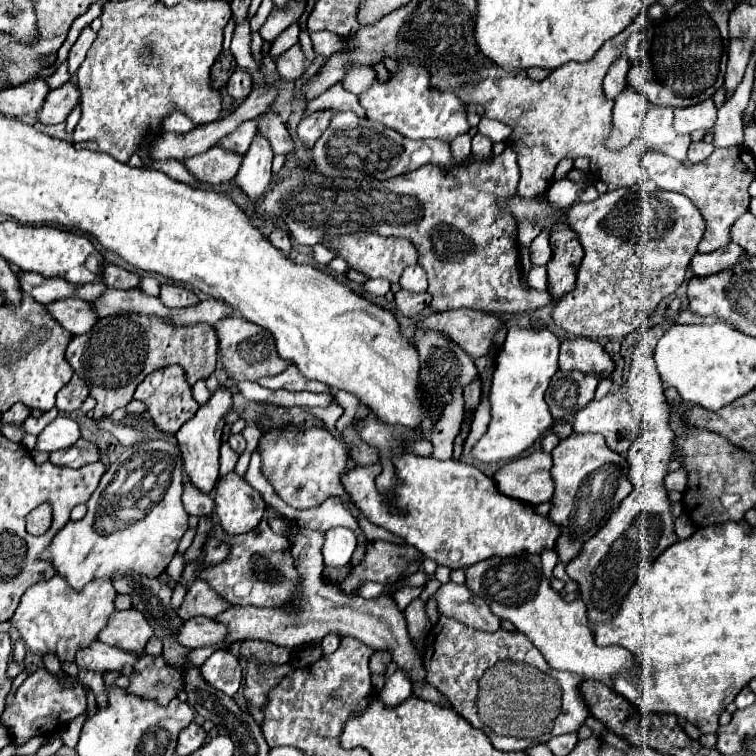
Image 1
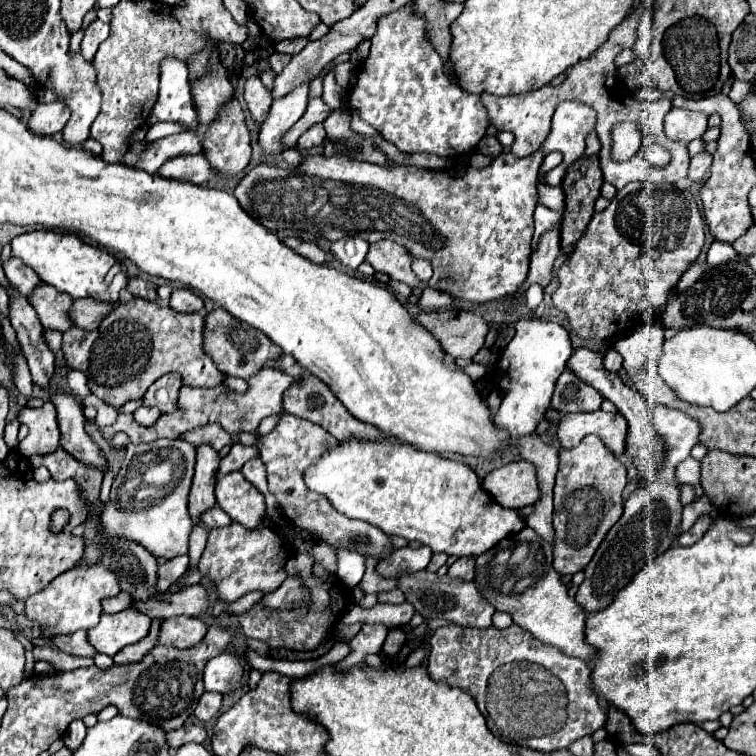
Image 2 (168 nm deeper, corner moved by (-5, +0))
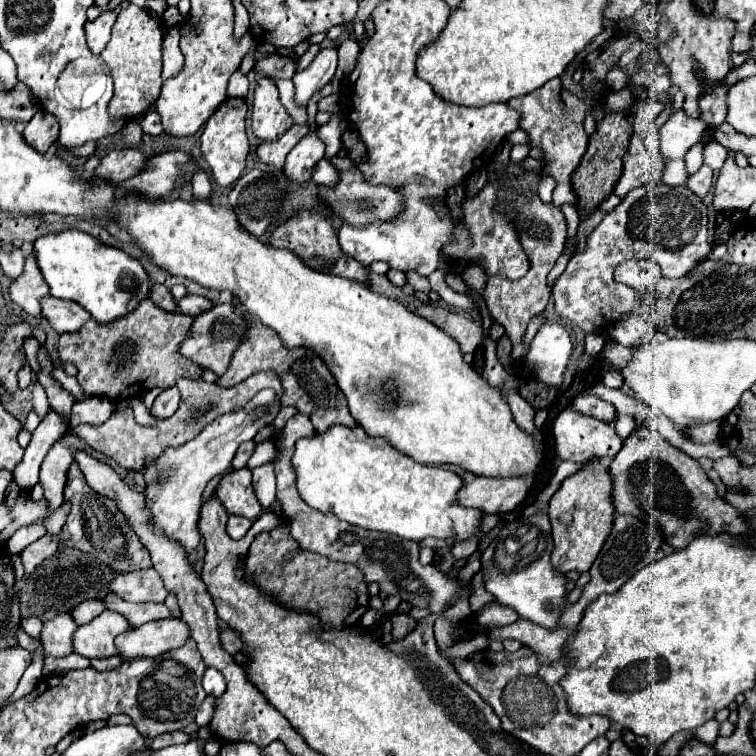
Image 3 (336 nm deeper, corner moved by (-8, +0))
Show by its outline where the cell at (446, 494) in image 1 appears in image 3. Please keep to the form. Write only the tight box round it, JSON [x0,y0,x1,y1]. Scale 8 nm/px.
[293,425,481,541]

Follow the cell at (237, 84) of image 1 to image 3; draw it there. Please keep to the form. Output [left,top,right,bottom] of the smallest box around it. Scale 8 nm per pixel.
[251,79,293,141]

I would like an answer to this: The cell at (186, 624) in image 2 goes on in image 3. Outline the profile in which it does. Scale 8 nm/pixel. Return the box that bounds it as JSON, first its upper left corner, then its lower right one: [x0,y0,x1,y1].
[115,619,189,661]

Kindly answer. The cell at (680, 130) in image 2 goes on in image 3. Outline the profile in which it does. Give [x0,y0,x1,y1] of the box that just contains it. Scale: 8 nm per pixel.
[659,111,707,159]

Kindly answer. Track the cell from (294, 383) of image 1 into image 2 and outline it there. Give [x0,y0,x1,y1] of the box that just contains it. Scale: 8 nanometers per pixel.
[102,367,300,443]

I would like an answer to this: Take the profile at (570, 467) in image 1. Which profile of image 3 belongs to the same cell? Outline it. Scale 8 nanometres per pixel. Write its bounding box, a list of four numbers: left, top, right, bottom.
[547,459,613,575]

